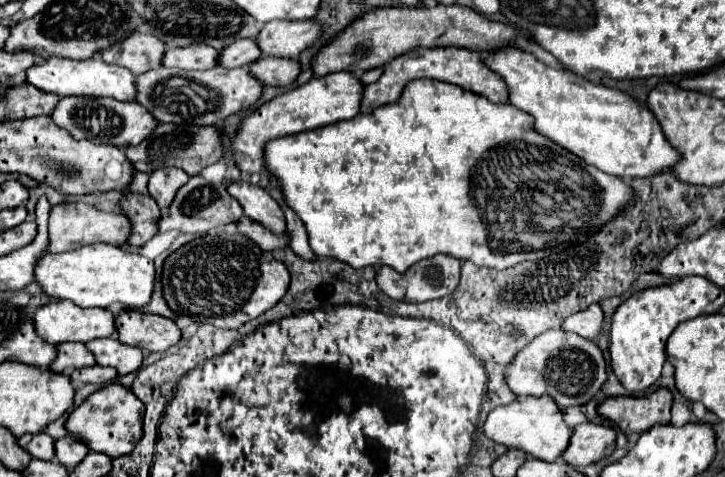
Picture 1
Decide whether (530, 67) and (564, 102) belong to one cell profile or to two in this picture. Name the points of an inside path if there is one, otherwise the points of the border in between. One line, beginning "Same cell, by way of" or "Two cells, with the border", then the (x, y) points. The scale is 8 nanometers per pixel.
Same cell, by way of (556, 109)

